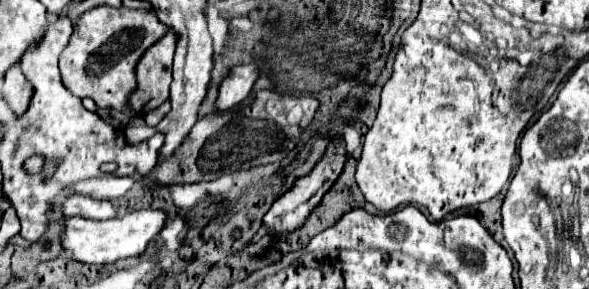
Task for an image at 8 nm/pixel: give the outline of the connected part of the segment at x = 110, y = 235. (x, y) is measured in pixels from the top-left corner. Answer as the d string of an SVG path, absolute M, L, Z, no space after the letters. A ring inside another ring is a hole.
M164 209L130 211L130 213L110 219L110 221L66 217L66 229L62 235L64 255L72 257L76 261L94 263L94 265L106 265L106 263L114 263L114 261L126 259L126 257L140 257L146 253L148 245L164 229L166 221L168 221L168 213Z

